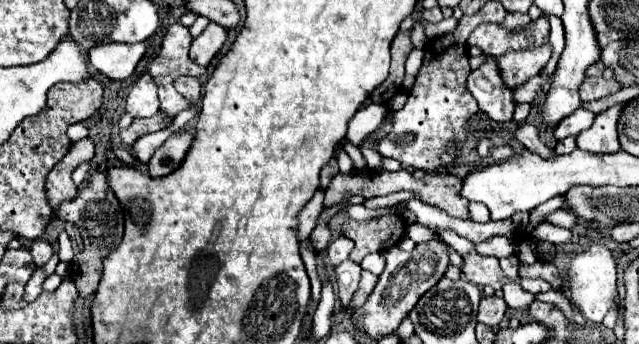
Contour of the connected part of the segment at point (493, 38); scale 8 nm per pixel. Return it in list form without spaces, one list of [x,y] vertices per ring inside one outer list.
[[[547,16],[533,20],[529,26],[519,30],[505,30],[499,24],[481,24],[477,26],[467,44],[481,48],[485,54],[503,56],[509,50],[527,50],[549,40],[549,22]]]

